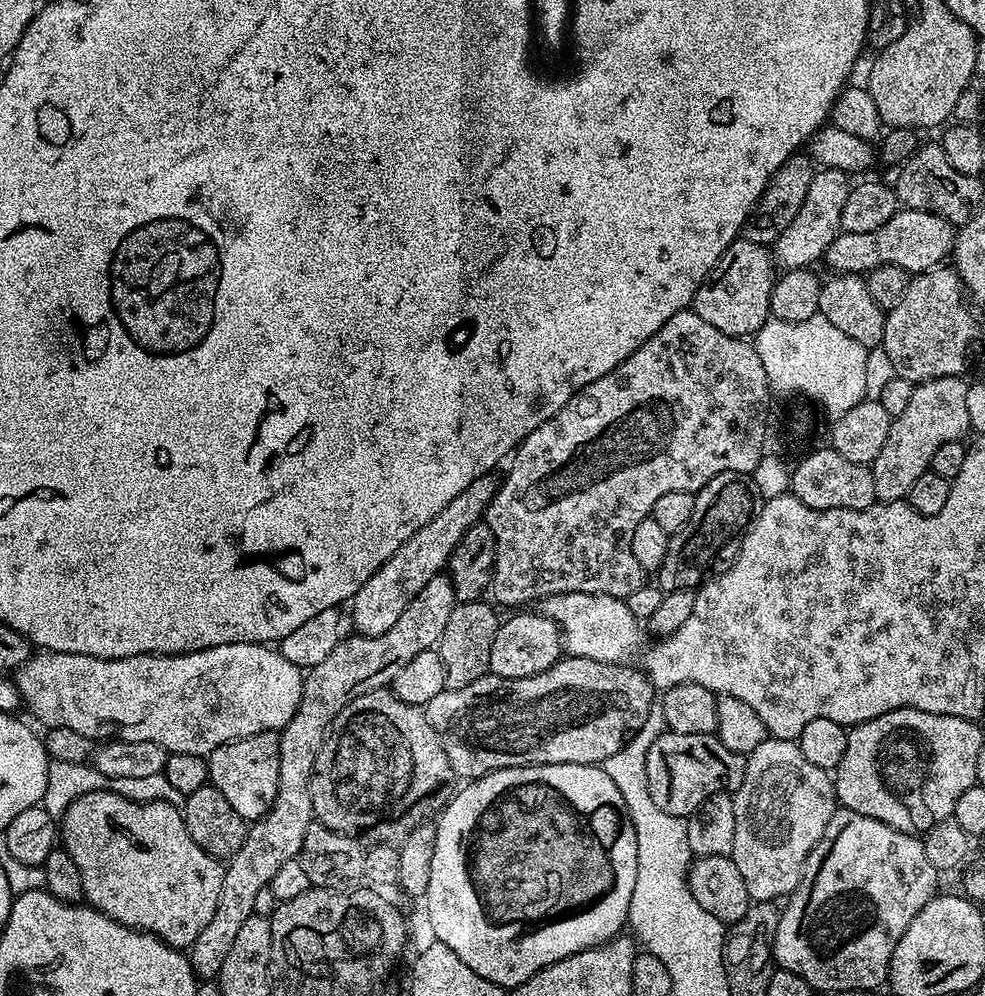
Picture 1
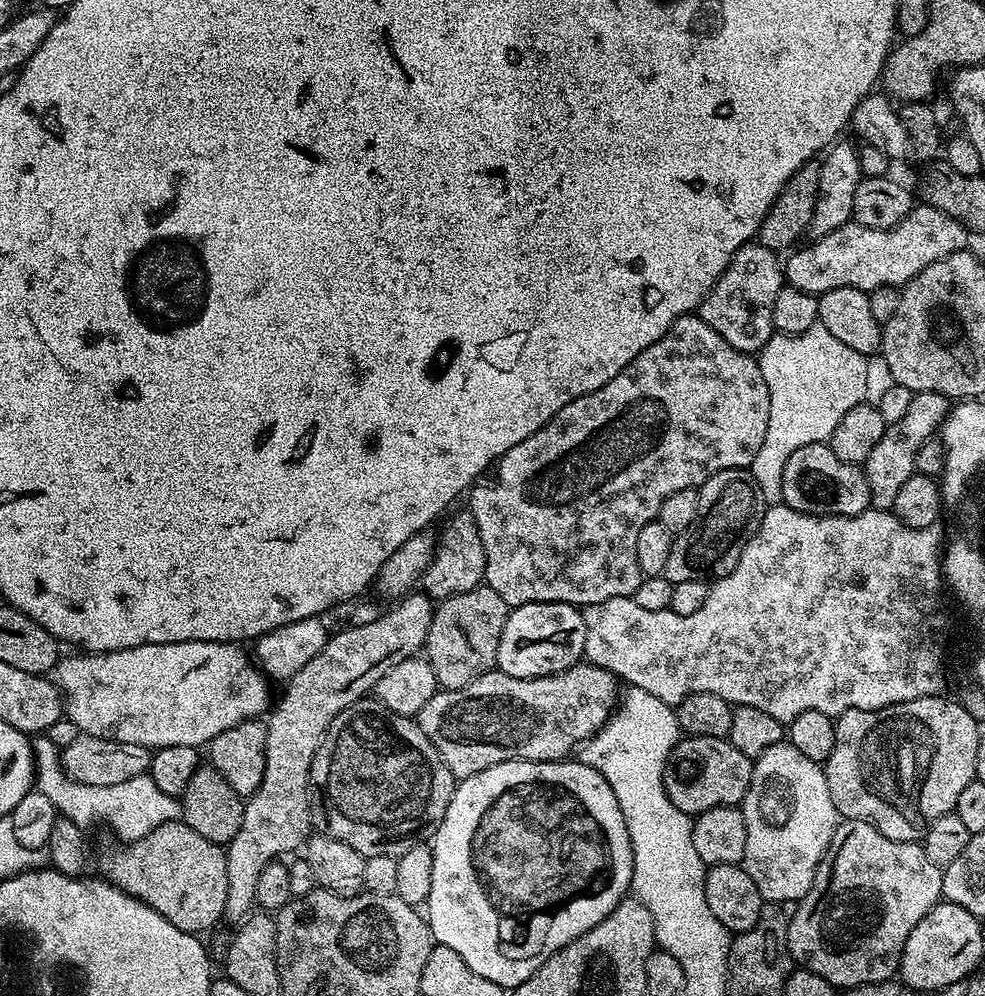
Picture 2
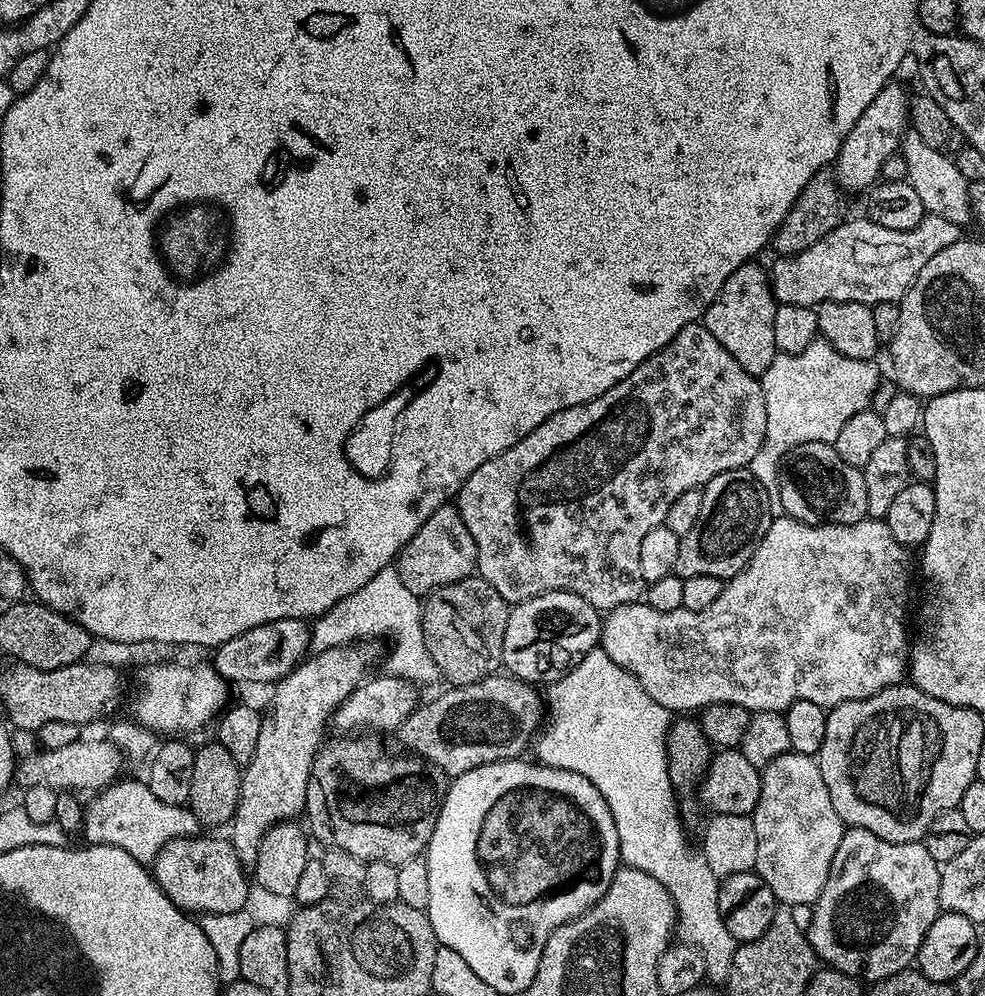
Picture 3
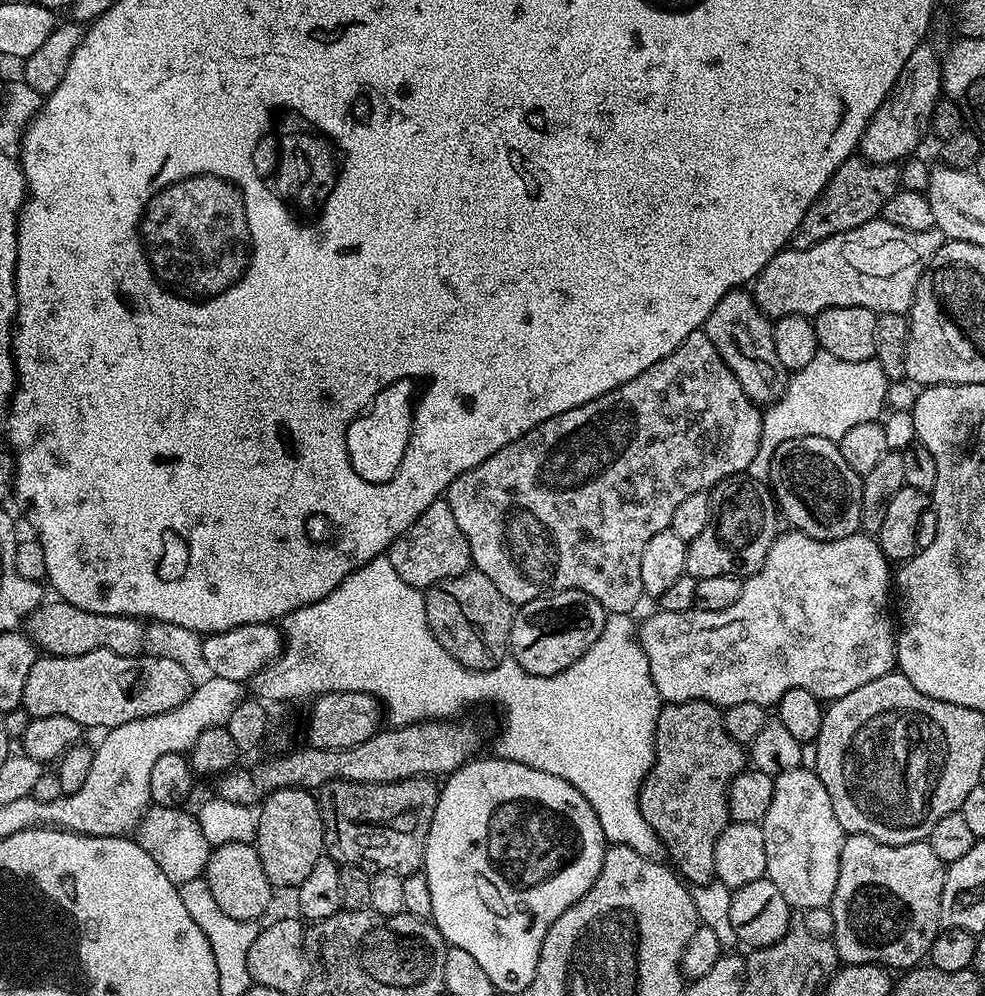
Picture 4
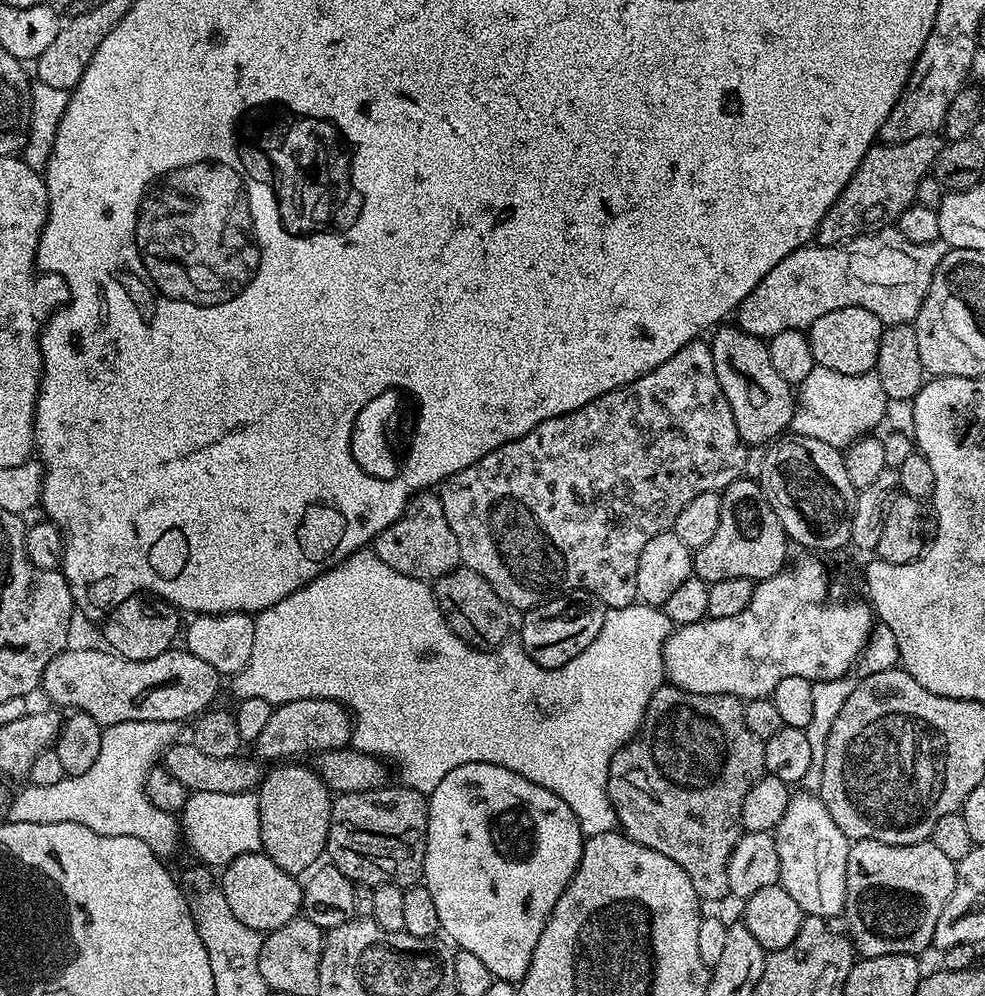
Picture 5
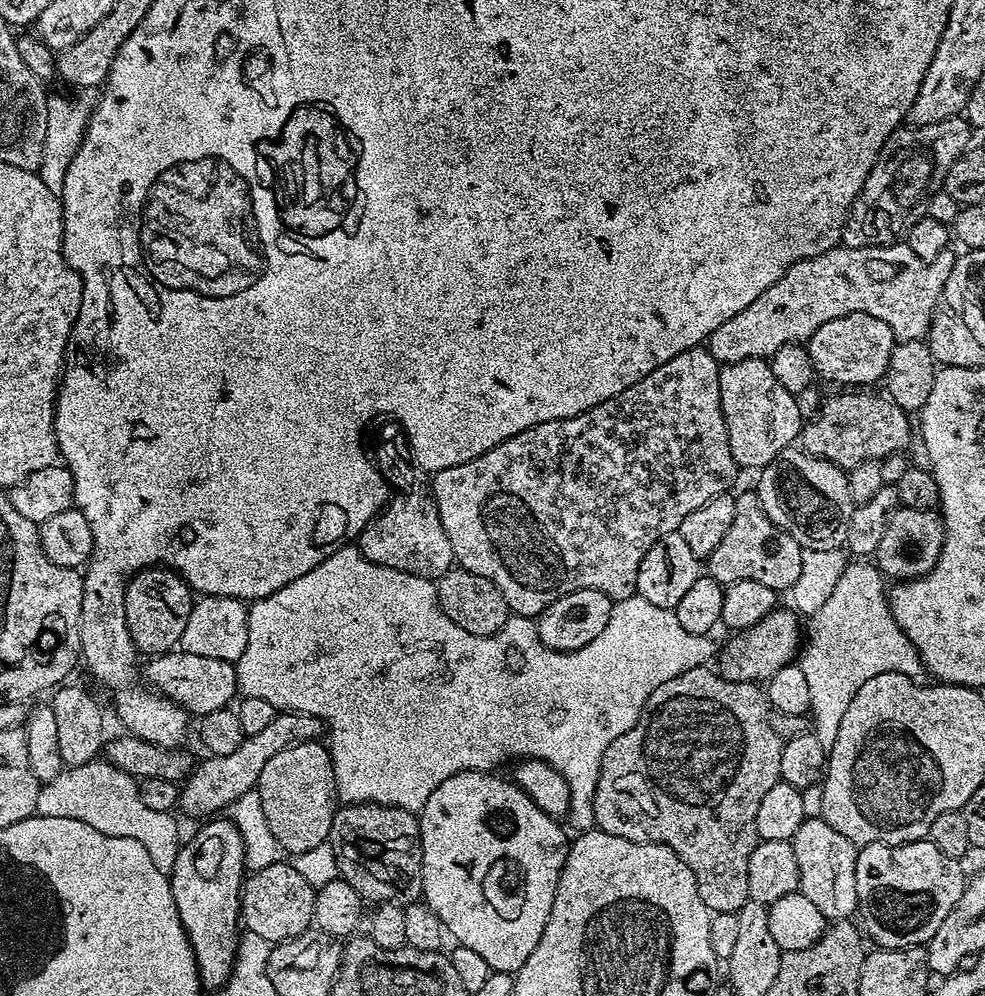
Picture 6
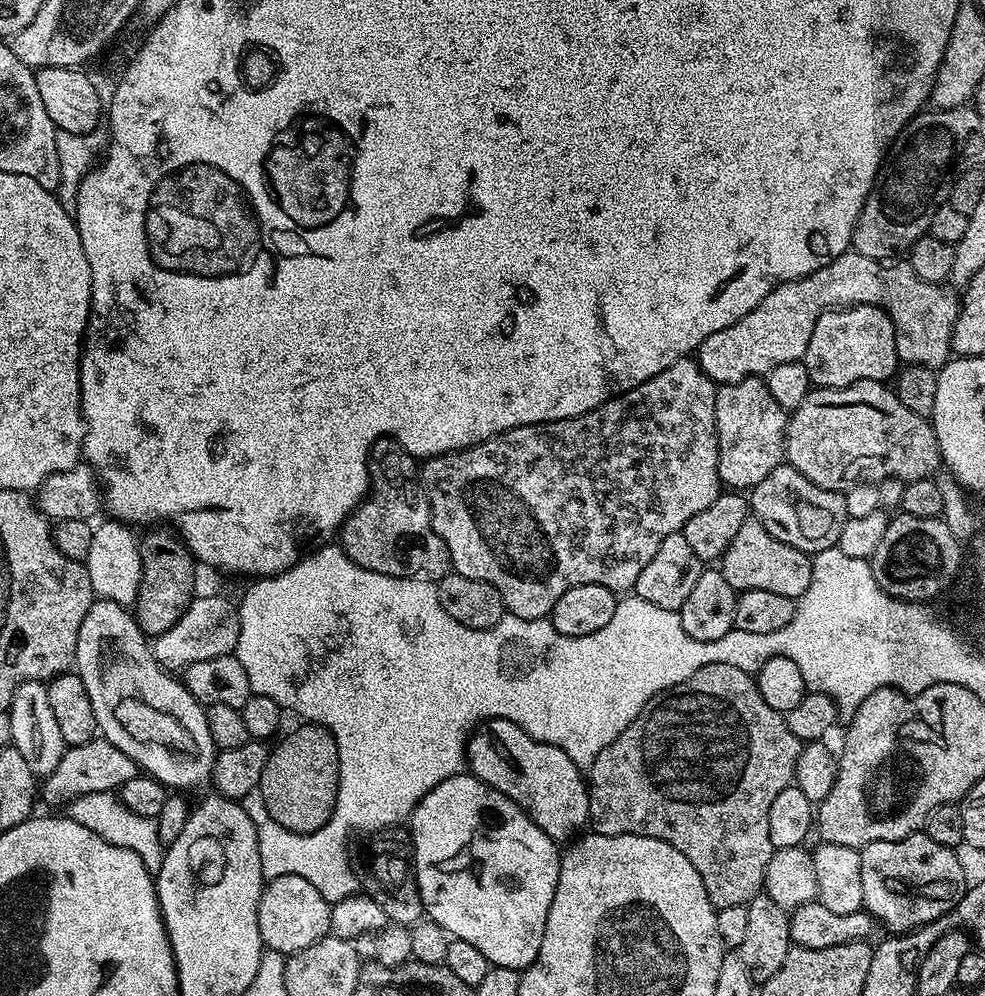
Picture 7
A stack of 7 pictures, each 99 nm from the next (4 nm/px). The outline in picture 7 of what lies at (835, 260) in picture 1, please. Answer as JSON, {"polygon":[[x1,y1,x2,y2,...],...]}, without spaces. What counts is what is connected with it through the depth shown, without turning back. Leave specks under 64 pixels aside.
{"polygon":[[849,250,826,266,814,270,814,274,779,284,773,292,766,294,766,298,762,298,762,302,758,302,758,306,754,306,754,310,750,310,750,314,738,318,738,322,726,326,726,330,710,334,710,338,706,338,699,346,699,366,717,386,742,382,748,376,767,377,768,372,782,362,803,361,806,346,810,346,814,322,818,322,823,312,831,312,834,308,853,308,855,304,878,306,888,315,896,331,897,357,905,365,917,364,939,370,948,363,952,352,952,328,960,312,957,293,947,283,922,282,922,278,914,274,907,262,875,260]]}

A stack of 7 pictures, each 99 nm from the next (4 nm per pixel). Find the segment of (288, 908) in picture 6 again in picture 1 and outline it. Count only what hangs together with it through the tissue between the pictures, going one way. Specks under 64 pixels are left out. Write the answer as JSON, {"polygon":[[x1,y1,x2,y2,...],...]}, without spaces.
{"polygon":[[107,790,82,794,65,810,59,821,58,840,62,845,63,852,70,854,70,858,78,870,84,891,83,899,91,907,98,909,119,924,126,925,127,928,134,928,137,932,148,932,150,935,156,936,163,944,169,944,171,948,188,950,198,938,198,934,202,934,202,930,206,930,210,918,214,918,214,910,218,910,218,894,222,894,225,865,210,854,206,854,202,850,202,846,198,846,198,842,194,842,194,838,190,838,190,834,186,830,183,811,177,805,175,808,174,804,171,799,148,800,140,803]]}

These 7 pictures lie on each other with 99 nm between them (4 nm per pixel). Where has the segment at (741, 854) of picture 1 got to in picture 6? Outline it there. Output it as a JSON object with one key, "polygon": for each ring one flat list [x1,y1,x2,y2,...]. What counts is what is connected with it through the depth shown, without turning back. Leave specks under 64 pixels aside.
{"polygon":[[805,818,802,826,798,826,798,830,792,835,791,845,794,850,794,858,798,858,798,874,800,875,799,892,806,898,810,898,810,902,814,902,814,906,818,906,818,910,822,910,822,914,829,922,837,920,849,919,856,912,856,903,858,902,858,884,856,882,856,853,857,845,850,842,850,838,842,838,842,834,838,834,838,830,834,830,834,826,827,824,822,818]]}

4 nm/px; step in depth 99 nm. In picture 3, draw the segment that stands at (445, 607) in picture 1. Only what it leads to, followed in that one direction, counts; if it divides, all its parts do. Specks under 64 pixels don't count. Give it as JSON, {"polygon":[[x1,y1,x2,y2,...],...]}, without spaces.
{"polygon":[[375,639,361,640,357,644,343,644,340,648,331,648,330,650,324,650,322,652,317,652,315,654,309,655,307,658,301,660,300,665,295,668,290,674,286,674,284,679,279,681,271,689,272,701,268,704,268,712,263,713,264,721,262,722,262,730,258,730,258,746,254,746,254,754,246,761,246,767,243,769,240,778,240,793,238,794,238,806,236,807,236,812,232,816,232,823,230,825,230,839,234,850,238,854,241,864,245,866,255,865,256,859,258,858,258,846,262,846,262,840,266,838,266,834,270,829,276,824,283,824,285,822,292,822,297,819,296,815,304,808,304,803,308,800,308,784,310,788,310,781,312,780,312,763,316,757,317,752,320,751,320,745,325,743,326,735,324,736,324,731,329,731,330,721,334,713,336,713,340,706,346,702,346,698,350,698,350,694,354,689,363,684,369,679,371,668,375,666,376,663,381,663,382,652,380,656,380,648]]}

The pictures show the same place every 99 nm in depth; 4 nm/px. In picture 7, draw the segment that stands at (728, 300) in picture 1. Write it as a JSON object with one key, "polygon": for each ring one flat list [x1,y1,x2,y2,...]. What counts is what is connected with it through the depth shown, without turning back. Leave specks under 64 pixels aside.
{"polygon":[[748,376,742,382,719,385,716,390,714,418,718,434,718,474,725,489,751,490,784,460,784,434,788,431,789,413,778,406,778,402,774,402,767,383,761,377]]}

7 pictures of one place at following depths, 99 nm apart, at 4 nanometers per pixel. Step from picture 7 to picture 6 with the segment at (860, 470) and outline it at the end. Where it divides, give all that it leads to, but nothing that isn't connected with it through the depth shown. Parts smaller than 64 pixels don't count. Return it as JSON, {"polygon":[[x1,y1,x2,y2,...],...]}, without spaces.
{"polygon":[[844,390,841,396,832,396,820,408,816,420,803,425,799,443,803,451,829,460,838,467,851,470,863,460,877,462,885,456,907,449,908,435,914,428,908,425,909,413,883,395,871,396,868,390]]}

